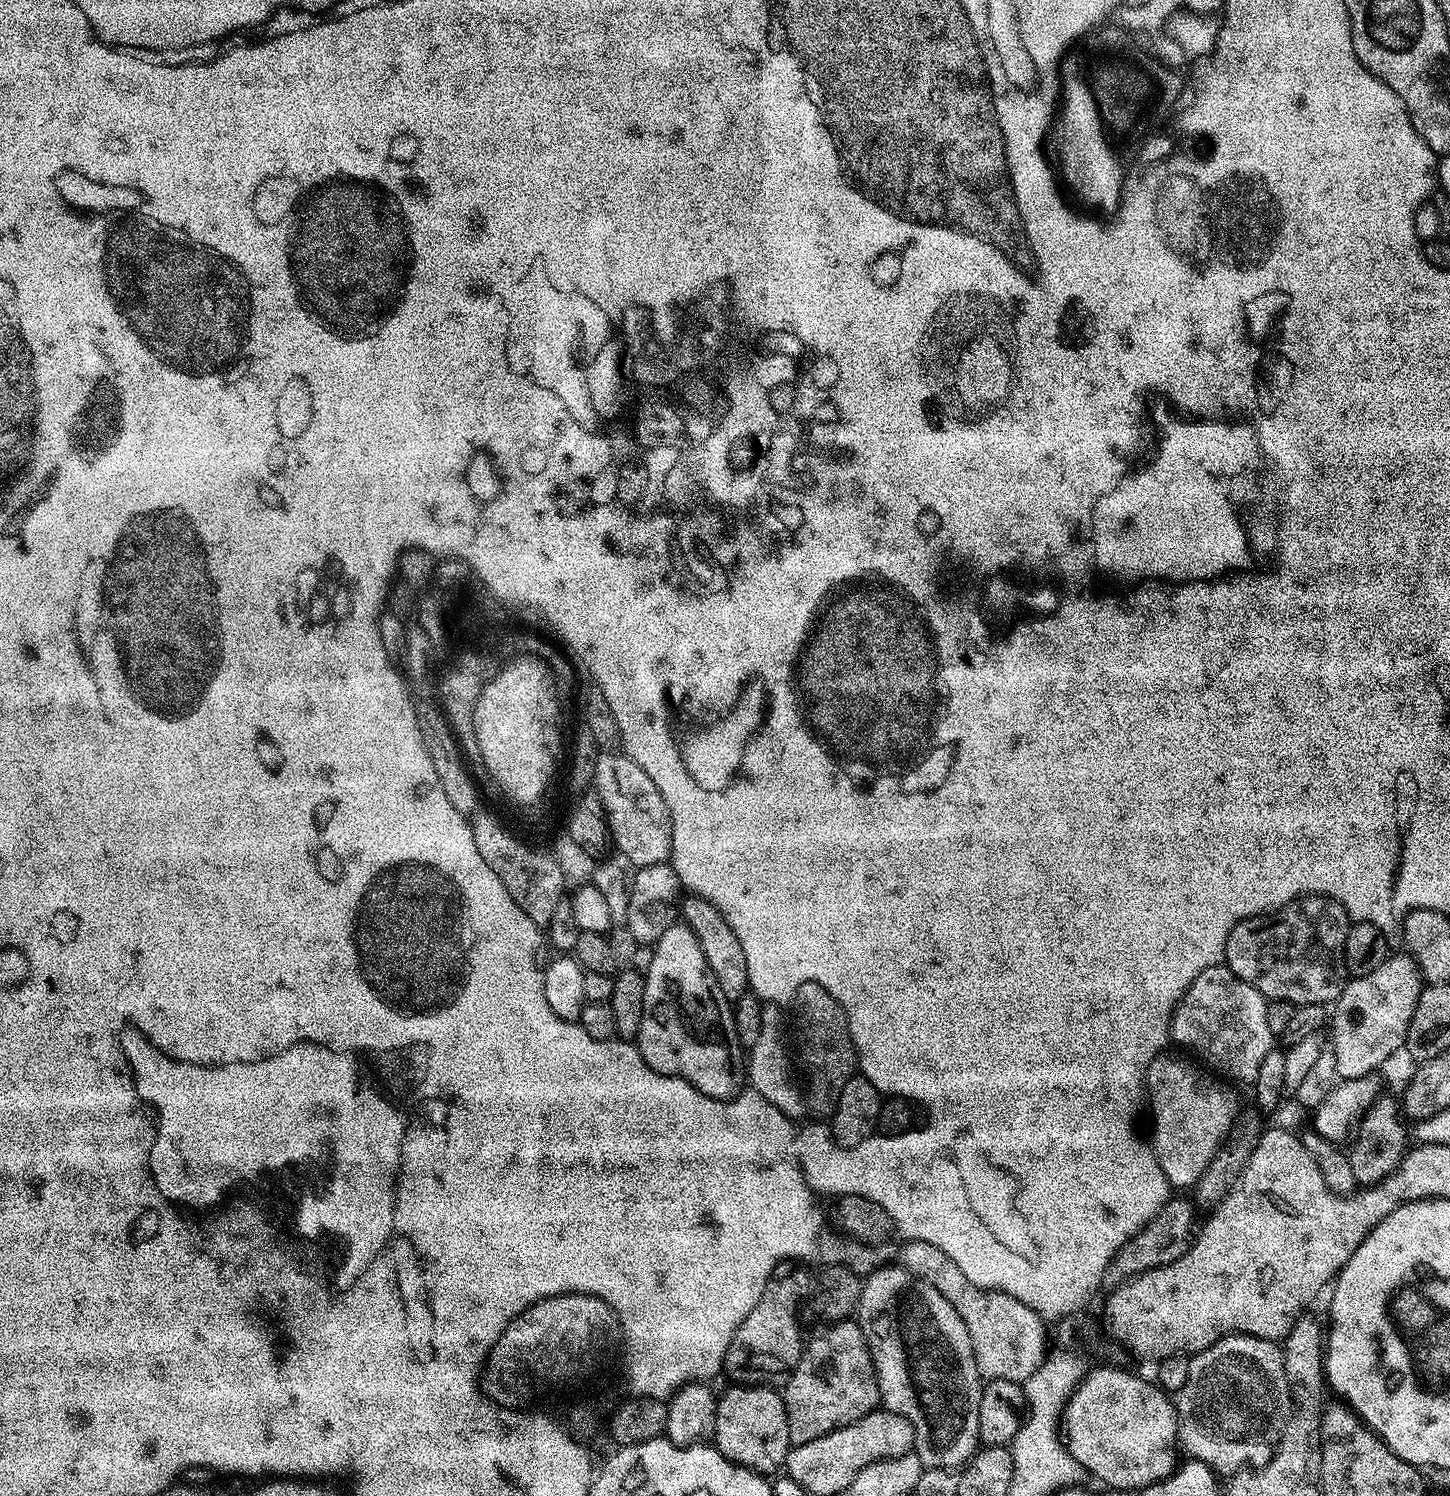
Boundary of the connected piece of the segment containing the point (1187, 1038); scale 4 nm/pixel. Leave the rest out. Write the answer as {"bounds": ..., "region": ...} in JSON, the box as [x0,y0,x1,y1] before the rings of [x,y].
{"bounds":[1171,966,1274,1086],"region":[[[1227,966],[1207,968],[1194,978],[1177,1004],[1172,1014],[1171,1039],[1184,1048],[1193,1048],[1208,1056],[1213,1064],[1211,1067],[1221,1077],[1252,1086],[1258,1078],[1262,1060],[1274,1049],[1274,1037],[1266,1023],[1267,1005],[1264,995],[1254,990],[1250,982],[1242,982],[1242,978]]]}

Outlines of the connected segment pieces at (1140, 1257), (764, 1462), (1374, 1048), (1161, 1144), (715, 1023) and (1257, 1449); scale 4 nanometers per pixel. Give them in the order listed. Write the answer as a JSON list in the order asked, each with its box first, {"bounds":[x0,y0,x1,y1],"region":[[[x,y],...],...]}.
[{"bounds":[1101,1199,1194,1289],"region":[[[1169,1199],[1168,1203],[1162,1206],[1159,1216],[1156,1216],[1141,1232],[1134,1234],[1134,1238],[1130,1238],[1116,1251],[1114,1258],[1110,1258],[1110,1262],[1102,1274],[1101,1289],[1118,1289],[1136,1276],[1178,1262],[1178,1258],[1182,1258],[1186,1254],[1188,1245],[1194,1239],[1192,1228],[1194,1204],[1191,1199],[1188,1200]]]},{"bounds":[714,1386,792,1474],"region":[[[728,1386],[723,1393],[719,1393],[716,1402],[716,1435],[714,1446],[727,1460],[748,1468],[751,1472],[769,1474],[768,1472],[780,1472],[784,1467],[784,1459],[788,1457],[788,1449],[792,1447],[790,1442],[790,1426],[786,1418],[786,1406],[784,1397],[772,1386]]]},{"bounds":[1330,954,1421,1080],"region":[[[1390,954],[1384,959],[1382,966],[1370,970],[1370,974],[1353,976],[1345,983],[1342,994],[1336,999],[1330,1012],[1330,1028],[1332,1024],[1330,1046],[1338,1062],[1336,1074],[1340,1080],[1356,1080],[1359,1076],[1375,1073],[1377,1071],[1375,1068],[1382,1067],[1399,1048],[1401,1051],[1405,1047],[1410,1018],[1414,1018],[1414,1006],[1418,1006],[1421,987],[1420,968],[1415,959],[1407,954],[1401,954],[1401,956]]]},{"bounds":[1146,1055,1242,1189],"region":[[[1168,1055],[1156,1056],[1148,1067],[1146,1100],[1149,1105],[1152,1103],[1150,1143],[1169,1185],[1173,1189],[1191,1189],[1222,1146],[1236,1115],[1242,1111],[1242,1103],[1231,1083],[1217,1078],[1211,1071],[1195,1068],[1180,1056]]]},{"bounds":[634,924,746,1100],"region":[[[672,924],[670,930],[666,930],[666,934],[656,940],[652,961],[643,977],[645,1002],[642,1006],[641,1028],[634,1040],[650,1070],[663,1076],[682,1078],[690,1082],[694,1090],[715,1100],[733,1099],[746,1084],[746,1052],[734,1026],[734,1004],[724,997],[722,990],[718,990],[718,982],[706,962],[706,954],[702,954],[702,946],[698,946],[698,938],[687,924]]]},{"bounds":[1174,1334,1292,1478],"region":[[[1243,1334],[1222,1336],[1218,1342],[1191,1357],[1186,1386],[1175,1393],[1174,1403],[1180,1435],[1178,1444],[1183,1451],[1185,1448],[1189,1452],[1187,1455],[1191,1459],[1200,1460],[1224,1478],[1266,1466],[1275,1456],[1280,1436],[1292,1414],[1292,1395],[1286,1382],[1283,1347],[1275,1340]]]}]

